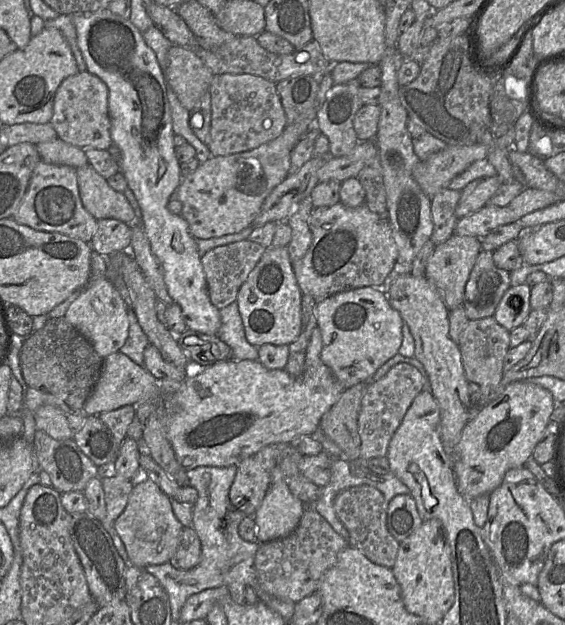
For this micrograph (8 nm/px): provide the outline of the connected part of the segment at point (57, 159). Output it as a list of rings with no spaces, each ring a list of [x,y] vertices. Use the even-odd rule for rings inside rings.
[[[60,138],[36,145],[41,161],[56,165],[67,165],[75,169],[88,165],[85,150],[64,142]]]

